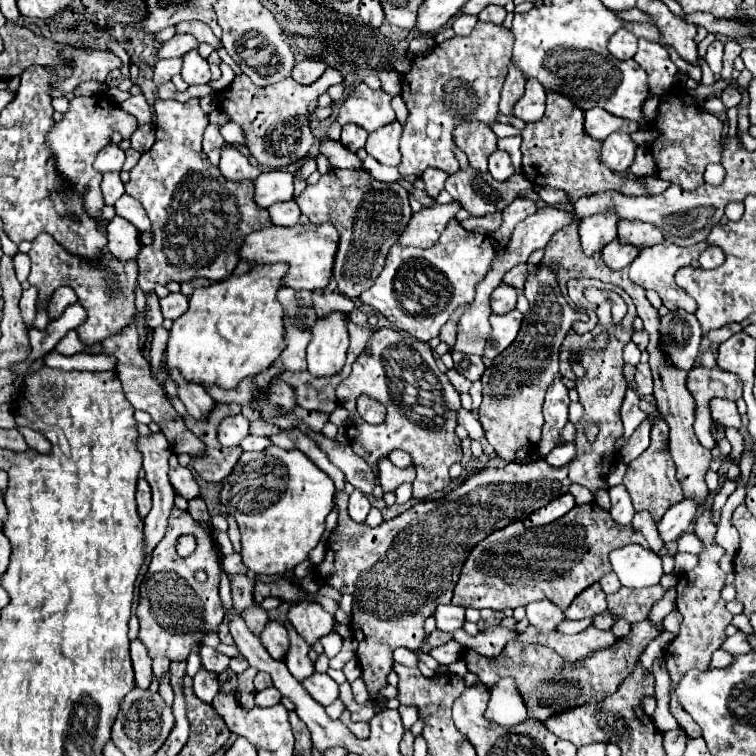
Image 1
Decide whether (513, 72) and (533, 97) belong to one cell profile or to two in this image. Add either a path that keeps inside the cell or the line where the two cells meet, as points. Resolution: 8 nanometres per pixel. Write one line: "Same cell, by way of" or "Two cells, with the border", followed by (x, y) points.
Two cells, with the border (513, 115), (513, 105), (516, 104), (516, 102), (522, 96), (524, 96), (527, 79)

